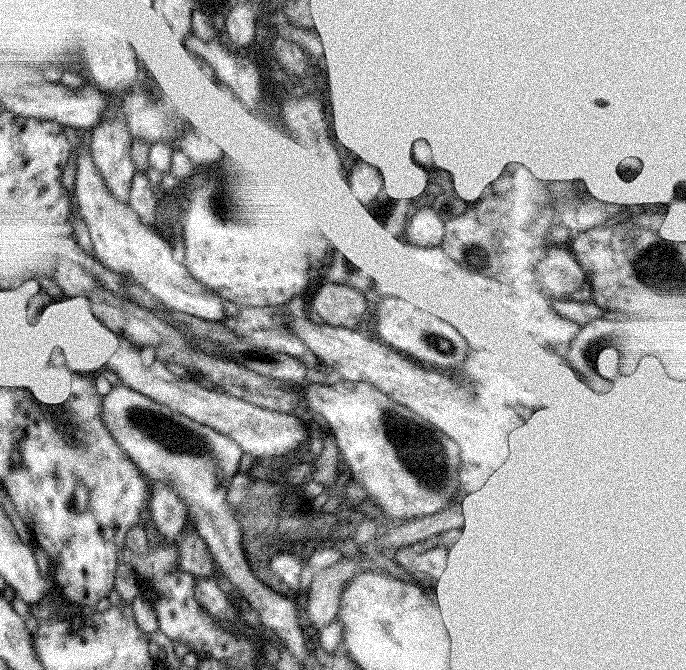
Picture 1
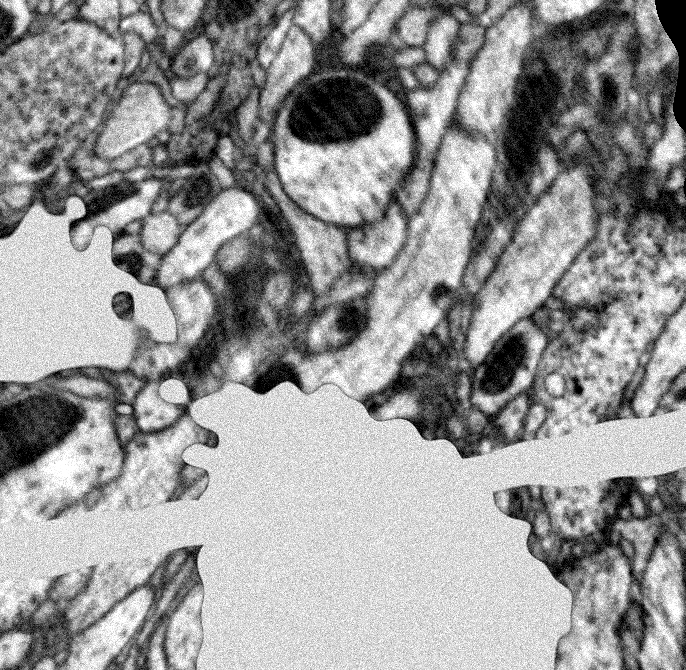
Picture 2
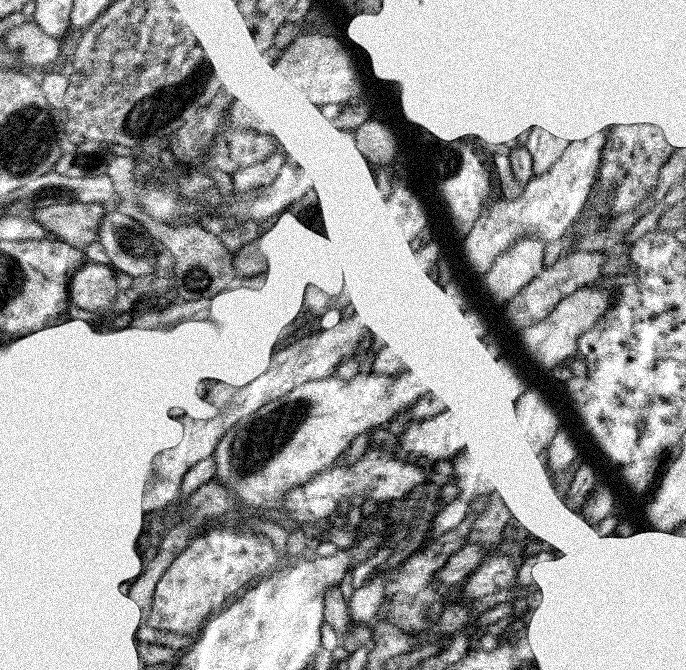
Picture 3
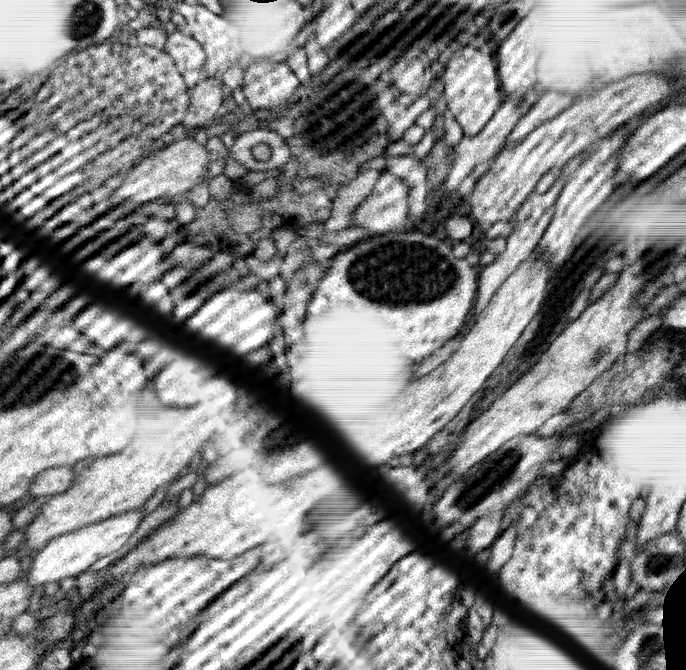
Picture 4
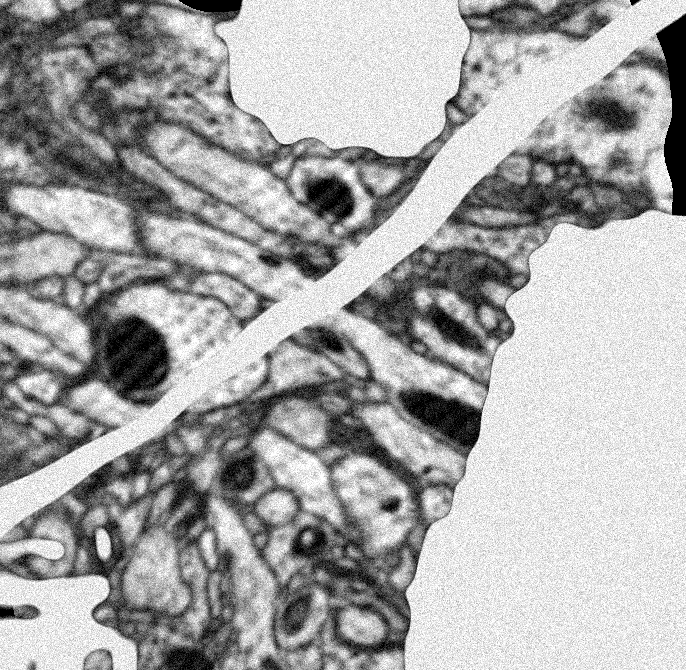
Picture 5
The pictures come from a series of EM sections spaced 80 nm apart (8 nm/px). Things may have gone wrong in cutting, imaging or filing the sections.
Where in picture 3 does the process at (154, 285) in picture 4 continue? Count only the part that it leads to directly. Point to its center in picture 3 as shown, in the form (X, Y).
(255, 259)

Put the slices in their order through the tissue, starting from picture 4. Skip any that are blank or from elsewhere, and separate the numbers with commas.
4, 2, 5, 3, 1

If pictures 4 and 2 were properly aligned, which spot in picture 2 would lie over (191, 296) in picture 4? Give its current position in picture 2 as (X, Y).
(187, 208)

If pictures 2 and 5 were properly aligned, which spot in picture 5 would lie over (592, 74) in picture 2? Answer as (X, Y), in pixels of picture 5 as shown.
(27, 111)

